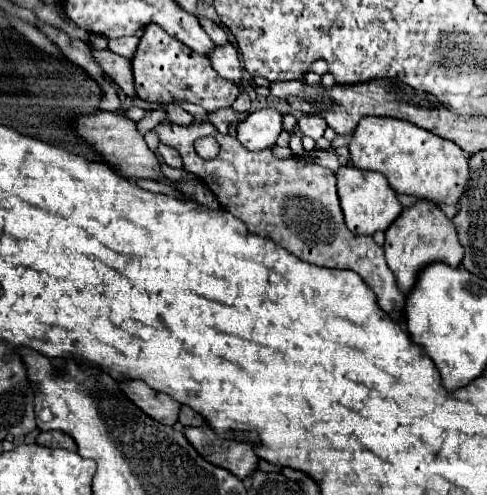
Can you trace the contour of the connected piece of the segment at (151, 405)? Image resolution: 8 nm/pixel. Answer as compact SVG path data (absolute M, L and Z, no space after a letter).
M123 381L119 383L119 389L147 415L151 415L155 421L165 423L165 425L173 425L177 421L179 409L181 405L175 399L165 395L165 393L157 393L153 391L147 383L143 381Z

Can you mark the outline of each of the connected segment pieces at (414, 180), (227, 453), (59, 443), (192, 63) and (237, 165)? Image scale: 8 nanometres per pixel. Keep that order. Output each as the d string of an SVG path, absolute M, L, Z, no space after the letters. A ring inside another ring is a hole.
M363 117L353 131L349 153L355 167L383 173L397 193L433 203L455 205L469 181L467 155L459 145L393 117Z
M209 425L201 427L185 427L183 435L187 441L207 459L219 467L225 467L239 479L245 479L249 473L257 469L257 453L251 443L235 441L235 439L219 439Z
M43 431L37 437L37 443L43 447L61 447L61 449L69 449L69 451L77 451L75 441L63 433L63 431Z
M155 23L145 27L137 53L131 59L131 65L133 65L137 95L151 103L167 105L173 101L187 101L201 105L207 111L215 111L221 107L231 107L233 101L239 97L239 85L223 79L217 71L213 71L205 55L191 51L187 45L167 35L167 31L163 31Z
M163 121L153 131L163 145L175 147L181 153L183 169L201 177L217 197L219 205L241 219L251 233L273 239L301 261L359 273L377 295L379 307L387 313L405 307L405 295L399 291L393 271L385 263L383 247L379 247L373 237L355 235L347 229L339 207L335 175L327 167L307 163L295 155L277 159L273 149L247 151L235 137L221 135L209 121L195 121L191 125ZM205 135L213 135L221 143L221 153L211 161L203 161L193 147L193 143Z

